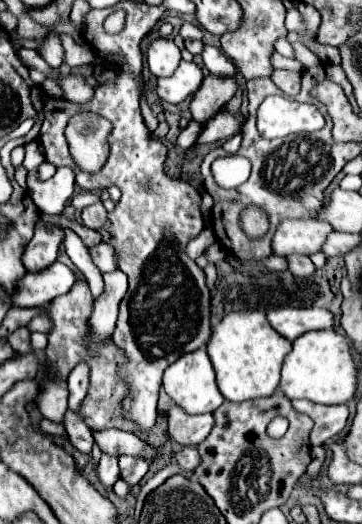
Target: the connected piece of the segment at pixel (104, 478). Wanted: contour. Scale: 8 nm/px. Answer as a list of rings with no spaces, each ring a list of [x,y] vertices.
[[[103,454],[101,462],[97,466],[97,478],[103,486],[113,488],[113,484],[119,480],[119,466],[117,466],[117,458]]]

